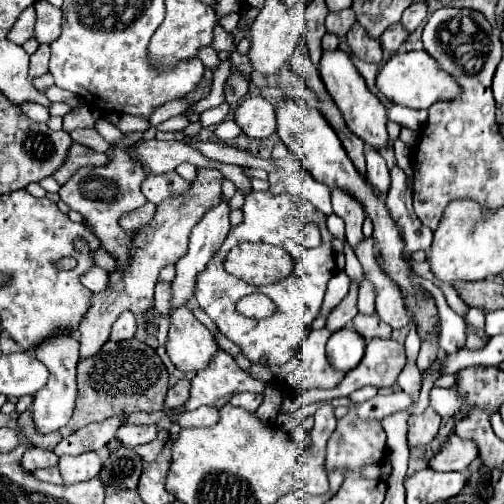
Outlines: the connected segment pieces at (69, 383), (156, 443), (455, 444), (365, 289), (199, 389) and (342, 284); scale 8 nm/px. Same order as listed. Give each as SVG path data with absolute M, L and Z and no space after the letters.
M75 334L71 336L55 336L55 340L49 340L47 344L39 344L39 348L35 348L33 356L43 362L49 370L49 380L47 384L35 394L33 400L33 420L39 432L47 434L47 432L55 432L59 428L63 428L73 410L75 410L75 398L77 398L77 380L75 380L75 366L79 362L79 340L75 338Z
M161 428L161 430L159 430L159 438L155 438L151 444L137 446L135 451L145 462L153 462L153 460L157 460L157 456L163 452L167 440L169 440L169 430Z
M457 434L449 436L443 448L433 456L429 466L437 472L461 472L477 458L477 446L471 440L461 440Z
M363 280L359 286L359 304L361 314L373 314L375 312L375 288L369 280Z
M223 350L211 358L211 364L197 372L191 384L191 398L185 408L195 410L199 406L222 407L237 392L263 392L265 382L251 378L241 370L235 358Z
M337 272L329 284L327 284L327 294L325 294L325 300L323 300L323 306L321 306L321 312L319 316L329 316L333 312L333 308L347 296L347 290L349 290L349 276L345 272Z

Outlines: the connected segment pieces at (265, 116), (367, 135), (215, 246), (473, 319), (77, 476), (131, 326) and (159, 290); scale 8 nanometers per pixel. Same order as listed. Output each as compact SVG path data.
M261 96L245 98L235 108L235 122L251 138L269 138L275 134L275 106Z
M341 48L323 50L321 62L319 62L319 74L321 74L321 80L323 80L325 88L327 88L327 92L331 94L333 102L341 110L341 114L343 114L343 118L347 122L347 128L355 136L359 136L363 142L367 142L369 146L383 148L387 144L387 128L385 128L385 124L387 124L387 110L377 100L377 96L373 96L367 90L363 76L359 74L355 64L351 62L351 56L345 50L341 50Z
M221 198L221 202L213 208L209 208L205 212L205 216L195 224L195 228L191 230L191 236L189 236L189 252L179 260L179 264L175 264L177 278L173 280L173 308L185 306L189 302L189 298L193 298L197 274L207 266L207 262L213 258L215 250L219 250L219 246L223 244L229 228L231 228L231 224L229 224L229 204L227 204L227 198Z
M469 308L465 320L471 326L473 326L478 334L483 338L486 339L486 334L484 332L484 325L485 325L485 316L483 310L481 308Z
M85 452L81 456L61 456L59 470L65 484L87 482L101 472L101 458L95 452Z
M123 312L115 324L113 324L113 330L111 330L111 340L129 340L133 338L137 330L137 322L135 322L135 314L133 312Z
M159 282L155 288L155 312L169 314L169 310L171 310L171 284Z

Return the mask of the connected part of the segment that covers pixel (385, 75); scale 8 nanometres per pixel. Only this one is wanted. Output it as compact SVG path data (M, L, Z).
M425 50L393 54L377 74L377 88L393 104L407 106L413 110L427 110L431 104L435 104L439 100L453 100L461 94L461 88L455 82L455 78L449 76L447 72L439 70L437 62Z

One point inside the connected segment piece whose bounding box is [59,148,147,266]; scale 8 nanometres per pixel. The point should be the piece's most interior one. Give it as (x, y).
(102, 194)

